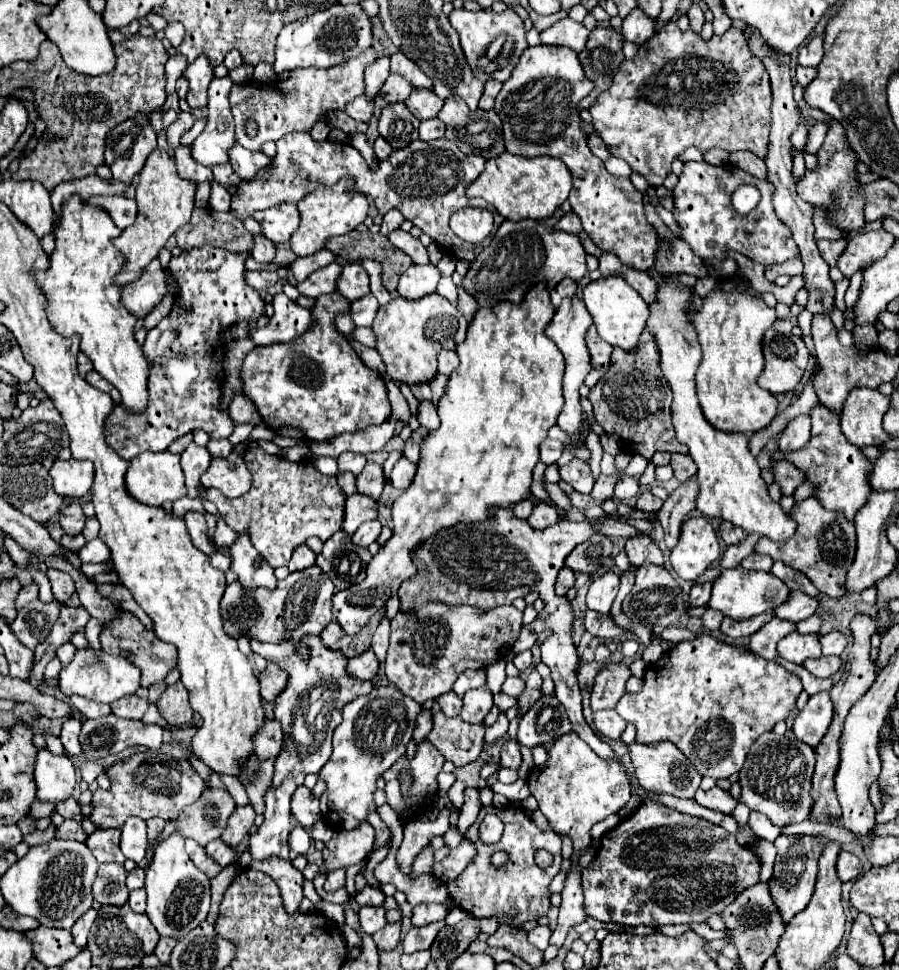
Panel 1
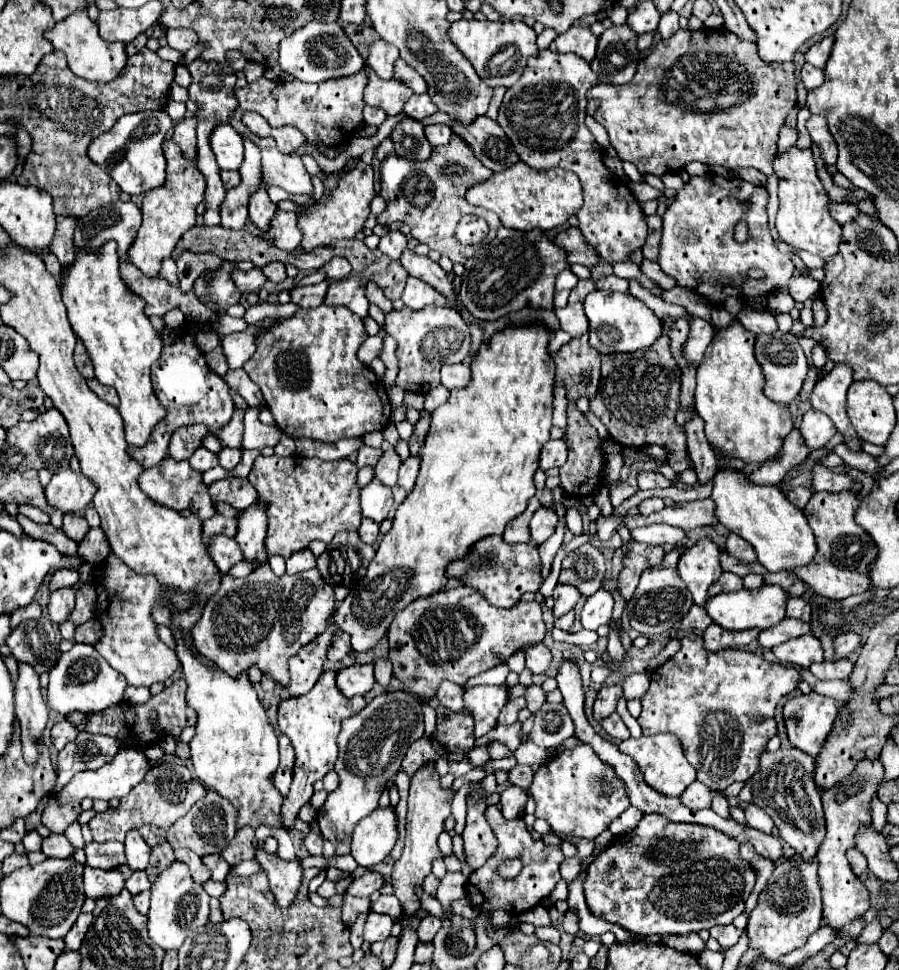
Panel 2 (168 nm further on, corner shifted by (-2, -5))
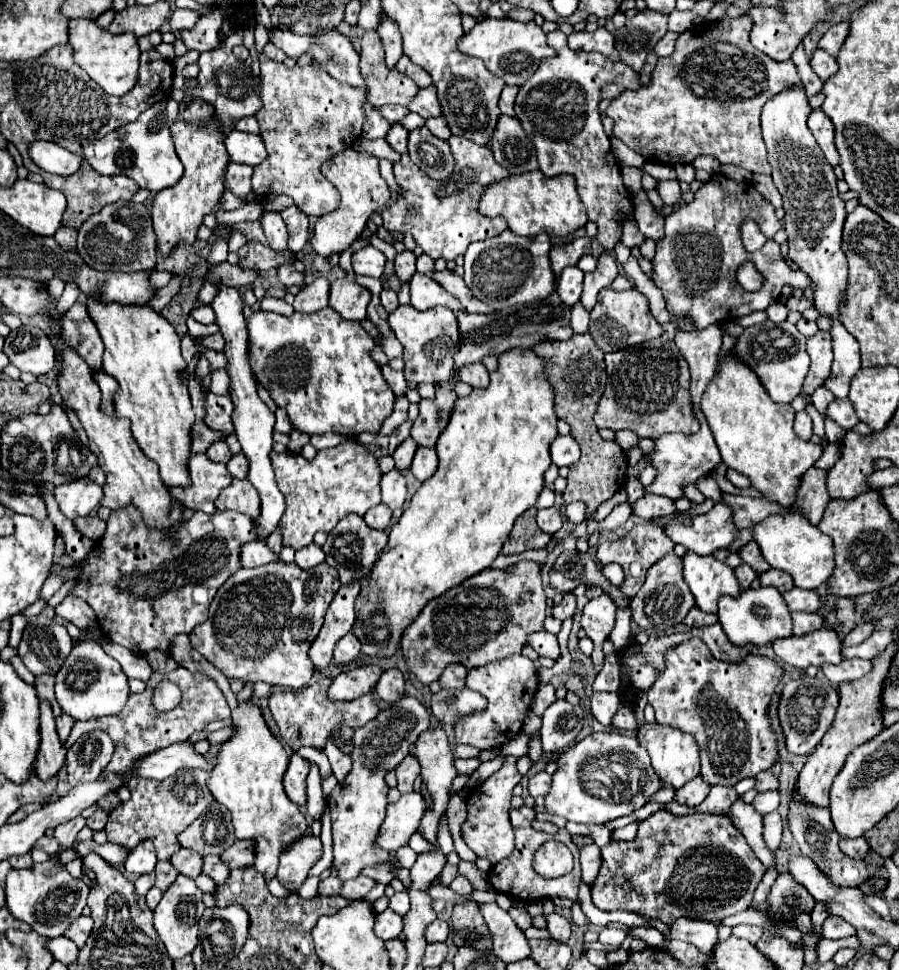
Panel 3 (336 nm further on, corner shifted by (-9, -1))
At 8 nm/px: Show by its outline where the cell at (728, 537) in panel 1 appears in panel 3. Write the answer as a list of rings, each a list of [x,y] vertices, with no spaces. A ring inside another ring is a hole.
[[[748,541],[746,545],[742,545],[738,549],[738,555],[742,557],[744,563],[748,563],[754,571],[758,573],[764,573],[770,569],[770,565],[766,563],[766,559],[762,559],[762,553],[760,553],[760,547],[754,543],[754,541]]]

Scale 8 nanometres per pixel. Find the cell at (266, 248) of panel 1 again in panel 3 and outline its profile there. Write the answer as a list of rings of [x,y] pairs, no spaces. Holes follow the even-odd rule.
[[[282,265],[282,267],[278,267],[278,279],[280,279],[282,285],[292,287],[292,285],[302,283],[302,281],[304,281],[304,275],[298,273],[298,271],[294,269],[294,265]]]

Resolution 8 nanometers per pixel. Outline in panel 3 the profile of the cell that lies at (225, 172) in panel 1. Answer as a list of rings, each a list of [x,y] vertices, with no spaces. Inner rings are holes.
[[[228,163],[228,171],[226,171],[226,187],[238,195],[238,197],[246,197],[252,191],[250,185],[252,179],[252,167],[248,165],[240,165],[240,163]]]

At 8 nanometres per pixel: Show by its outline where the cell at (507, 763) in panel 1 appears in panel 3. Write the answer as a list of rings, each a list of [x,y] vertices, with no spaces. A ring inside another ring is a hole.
[[[538,771],[528,779],[528,791],[532,797],[546,795],[548,789],[550,789],[550,775],[546,771]]]

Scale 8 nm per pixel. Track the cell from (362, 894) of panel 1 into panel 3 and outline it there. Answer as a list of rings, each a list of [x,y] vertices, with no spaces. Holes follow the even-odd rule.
[[[400,891],[400,893],[394,893],[390,897],[390,905],[388,905],[392,911],[396,911],[398,915],[406,915],[406,911],[410,909],[410,899],[406,895],[406,891]]]

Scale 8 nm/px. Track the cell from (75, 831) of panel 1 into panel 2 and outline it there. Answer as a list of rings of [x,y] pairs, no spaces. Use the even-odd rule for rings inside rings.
[[[51,833],[47,839],[43,839],[41,851],[43,851],[47,857],[67,859],[67,857],[71,857],[73,847],[71,847],[71,843],[67,841],[65,835],[55,835],[55,833]]]

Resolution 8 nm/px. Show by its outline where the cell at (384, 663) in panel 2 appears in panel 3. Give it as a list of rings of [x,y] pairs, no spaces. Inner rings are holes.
[[[392,667],[386,669],[378,681],[378,697],[388,703],[394,703],[398,697],[404,695],[404,675],[400,669]]]

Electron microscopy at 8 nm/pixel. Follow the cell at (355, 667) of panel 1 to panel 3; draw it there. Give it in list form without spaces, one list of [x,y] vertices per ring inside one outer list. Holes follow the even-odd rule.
[[[364,665],[364,667],[344,671],[336,679],[332,679],[328,695],[334,701],[358,699],[376,687],[380,675],[382,675],[382,667],[378,665]]]

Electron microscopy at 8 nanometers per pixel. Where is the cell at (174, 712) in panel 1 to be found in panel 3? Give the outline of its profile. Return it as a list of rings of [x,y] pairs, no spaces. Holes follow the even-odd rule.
[[[178,667],[176,671],[172,671],[168,675],[154,673],[152,679],[146,685],[146,691],[140,693],[140,695],[130,693],[126,707],[118,715],[96,717],[96,719],[88,719],[88,721],[76,721],[68,741],[64,743],[64,747],[70,747],[74,743],[74,739],[82,737],[84,733],[102,729],[112,737],[112,741],[118,749],[118,755],[114,755],[108,771],[122,771],[122,767],[130,767],[134,755],[142,757],[142,755],[148,755],[150,751],[158,751],[158,749],[168,747],[168,745],[178,743],[178,741],[186,741],[194,731],[202,731],[208,723],[218,721],[218,719],[228,719],[228,717],[230,717],[230,707],[228,707],[228,703],[222,695],[222,691],[218,689],[218,685],[210,677],[206,677],[204,673],[190,673],[188,669]],[[164,679],[172,679],[172,683],[176,683],[182,689],[182,701],[178,703],[176,709],[172,709],[168,713],[160,713],[152,705],[152,693],[158,687],[158,683],[164,681]]]

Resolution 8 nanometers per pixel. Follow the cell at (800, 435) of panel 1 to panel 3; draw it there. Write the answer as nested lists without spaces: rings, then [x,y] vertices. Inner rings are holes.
[[[834,399],[834,401],[828,405],[824,417],[836,421],[836,423],[838,423],[840,427],[844,427],[844,429],[852,429],[852,427],[858,423],[858,419],[856,419],[856,415],[854,415],[854,409],[850,407],[850,401],[848,401],[848,399],[844,399],[844,401]]]

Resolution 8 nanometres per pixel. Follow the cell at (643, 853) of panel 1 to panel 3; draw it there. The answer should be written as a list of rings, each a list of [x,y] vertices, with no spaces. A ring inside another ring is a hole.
[[[664,809],[656,811],[654,815],[650,815],[648,819],[644,819],[638,827],[638,835],[634,841],[630,843],[608,843],[606,847],[602,847],[602,867],[600,867],[600,873],[592,885],[592,901],[598,909],[602,911],[616,911],[616,909],[622,909],[622,911],[630,911],[630,913],[640,913],[642,917],[650,919],[650,921],[662,921],[666,925],[672,925],[676,919],[680,917],[688,917],[688,919],[700,919],[700,921],[710,921],[710,923],[720,923],[724,917],[728,915],[734,915],[734,913],[740,913],[744,909],[748,909],[750,901],[752,901],[752,895],[764,875],[766,867],[760,863],[760,859],[754,855],[754,851],[750,849],[750,845],[746,843],[744,835],[732,825],[730,817],[728,815],[686,815],[686,817],[676,817]]]

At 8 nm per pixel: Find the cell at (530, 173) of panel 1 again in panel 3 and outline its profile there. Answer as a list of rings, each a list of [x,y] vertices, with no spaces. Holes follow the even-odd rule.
[[[528,171],[522,175],[510,175],[508,179],[500,179],[490,183],[480,197],[480,213],[486,217],[504,217],[508,221],[508,229],[516,235],[570,235],[578,227],[584,227],[588,221],[586,207],[582,205],[576,179],[572,175],[544,177],[542,171]]]

